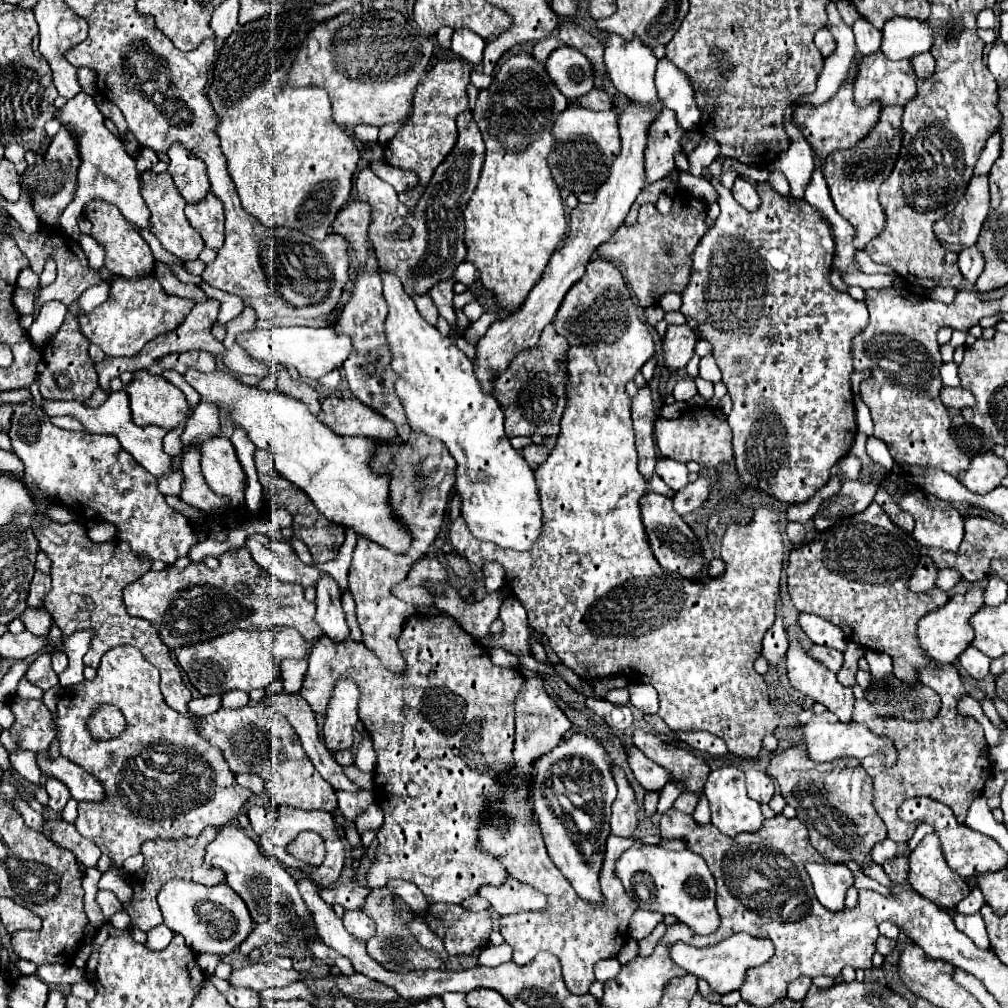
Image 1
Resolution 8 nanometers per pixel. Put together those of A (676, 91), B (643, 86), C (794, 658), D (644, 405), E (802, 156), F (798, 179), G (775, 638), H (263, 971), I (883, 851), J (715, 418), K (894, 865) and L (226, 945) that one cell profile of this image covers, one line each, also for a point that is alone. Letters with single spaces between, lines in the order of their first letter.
A
B
C
D
E F
G
H
I
J
K
L

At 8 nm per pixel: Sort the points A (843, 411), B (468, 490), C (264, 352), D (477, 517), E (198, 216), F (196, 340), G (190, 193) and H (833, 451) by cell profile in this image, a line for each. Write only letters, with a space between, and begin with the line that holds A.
A H
B D
C
E
F
G

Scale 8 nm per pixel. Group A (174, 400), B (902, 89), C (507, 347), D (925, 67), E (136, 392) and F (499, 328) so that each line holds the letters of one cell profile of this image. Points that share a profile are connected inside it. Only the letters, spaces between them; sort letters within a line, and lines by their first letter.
A E
B
C F
D

